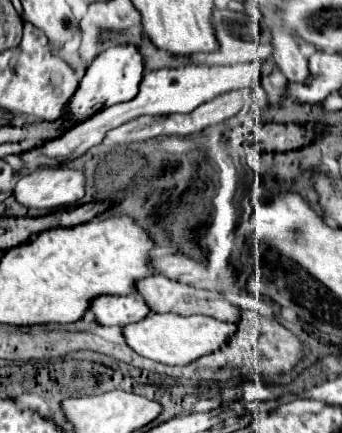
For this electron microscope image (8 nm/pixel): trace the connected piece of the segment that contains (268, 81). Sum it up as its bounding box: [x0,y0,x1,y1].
[261,69,287,105]

